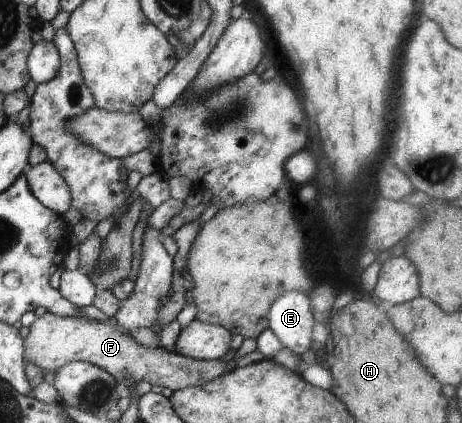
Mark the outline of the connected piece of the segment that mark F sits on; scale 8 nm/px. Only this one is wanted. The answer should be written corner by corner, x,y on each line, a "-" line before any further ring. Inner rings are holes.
46,311
39,318
35,318
28,327
28,334
23,339
24,347
24,363
33,363
42,369
42,371
51,371
57,373
59,367
63,367
65,363
74,361
82,361
100,367
107,371
120,386
121,391
124,393
126,386
123,384
133,381
147,381
150,385
160,385
161,387
168,387
171,391
180,390
184,387
203,385
218,375
223,373
225,363
221,359
215,360
198,360
189,359
188,357
179,355
175,352
165,351
161,346
157,349
149,349
139,345
136,339
133,339
126,329
123,329
117,321
112,317
107,321
98,321
95,319
87,319
87,317
63,317
60,315
53,315

